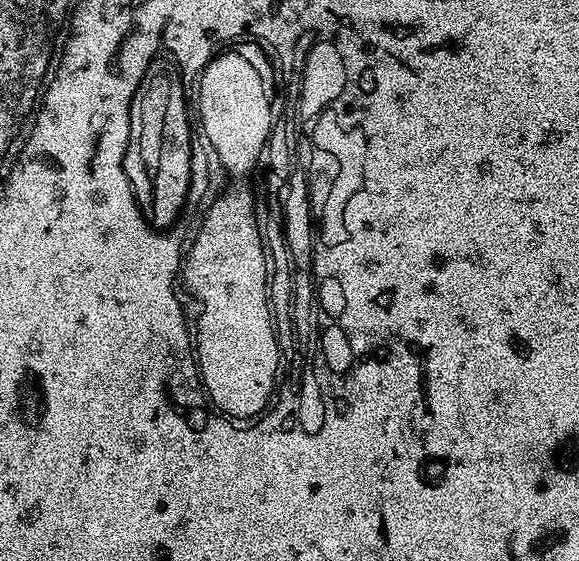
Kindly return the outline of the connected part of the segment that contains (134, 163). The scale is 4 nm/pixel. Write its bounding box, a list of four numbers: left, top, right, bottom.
[124,57,192,229]

